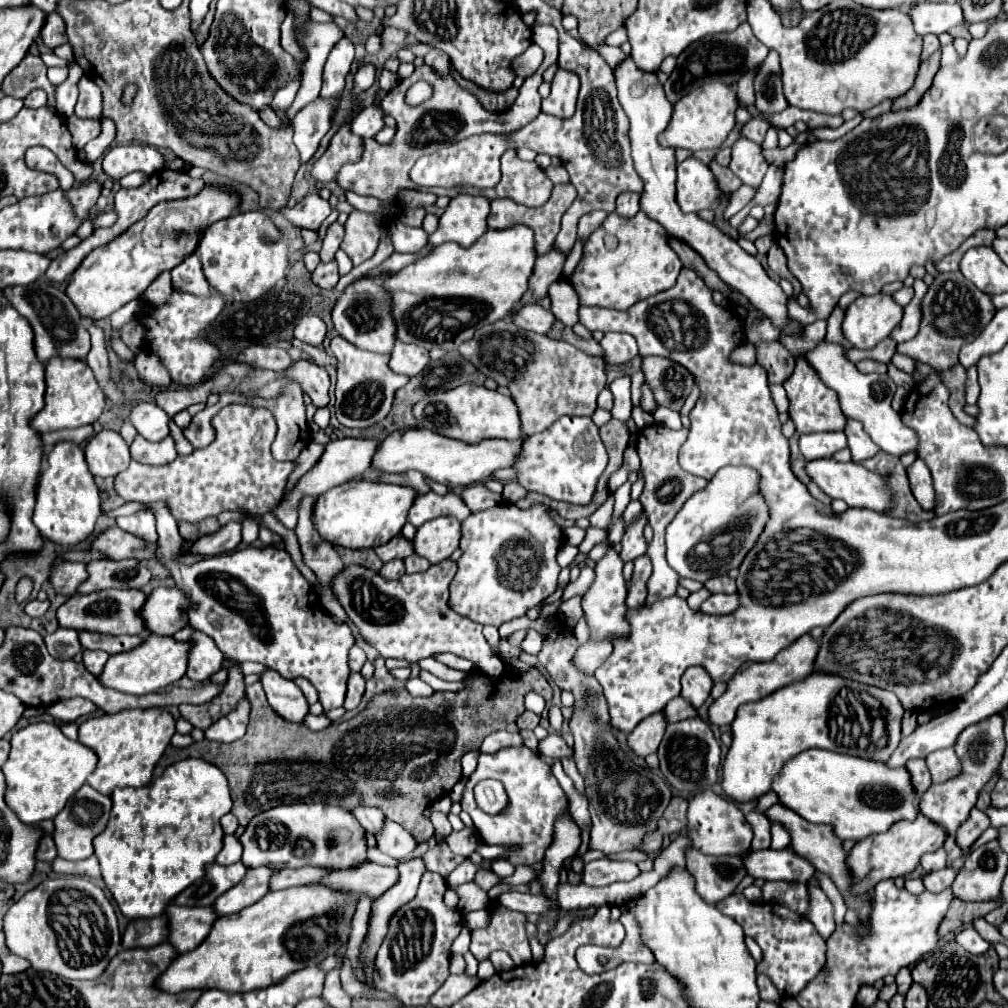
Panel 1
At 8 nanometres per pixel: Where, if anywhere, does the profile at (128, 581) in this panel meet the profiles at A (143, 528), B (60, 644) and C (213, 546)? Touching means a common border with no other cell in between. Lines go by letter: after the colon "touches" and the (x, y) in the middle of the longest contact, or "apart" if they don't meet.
A: apart
B: apart
C: apart

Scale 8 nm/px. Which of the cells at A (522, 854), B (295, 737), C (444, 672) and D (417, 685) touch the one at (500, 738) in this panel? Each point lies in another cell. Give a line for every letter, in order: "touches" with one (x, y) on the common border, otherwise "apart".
A: touches (502, 748)
B: touches (495, 731)
C: apart
D: apart

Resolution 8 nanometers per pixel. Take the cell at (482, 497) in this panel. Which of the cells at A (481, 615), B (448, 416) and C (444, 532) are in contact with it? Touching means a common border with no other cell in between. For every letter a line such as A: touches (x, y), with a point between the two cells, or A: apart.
A: touches (488, 508)
B: apart
C: apart

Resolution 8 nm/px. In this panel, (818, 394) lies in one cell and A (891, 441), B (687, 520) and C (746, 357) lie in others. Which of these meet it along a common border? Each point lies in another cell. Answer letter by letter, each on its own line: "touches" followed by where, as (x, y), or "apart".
A: touches (826, 385)
B: apart
C: apart

